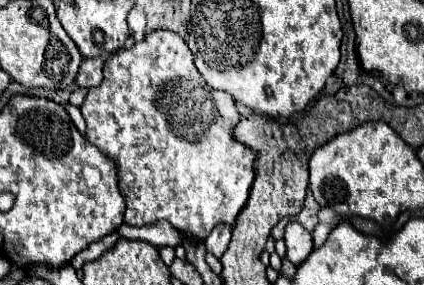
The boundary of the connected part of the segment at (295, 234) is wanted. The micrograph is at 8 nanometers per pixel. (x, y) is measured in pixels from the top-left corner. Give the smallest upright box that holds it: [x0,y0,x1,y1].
[285,223,313,265]

